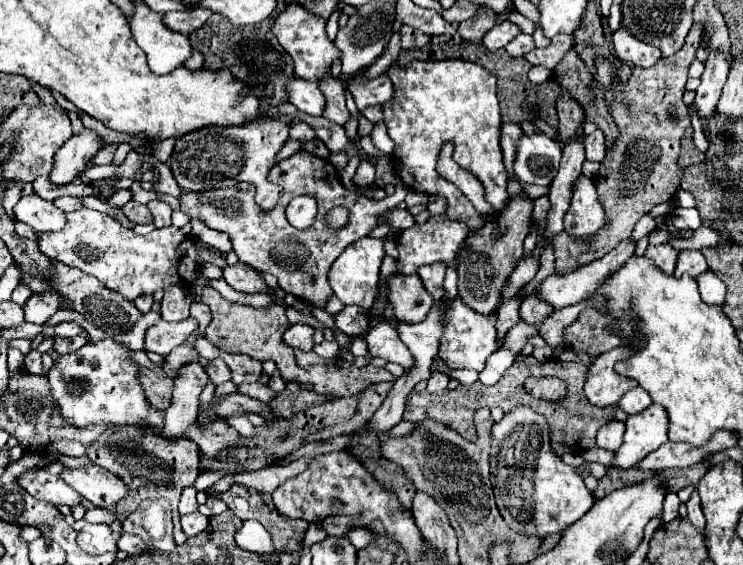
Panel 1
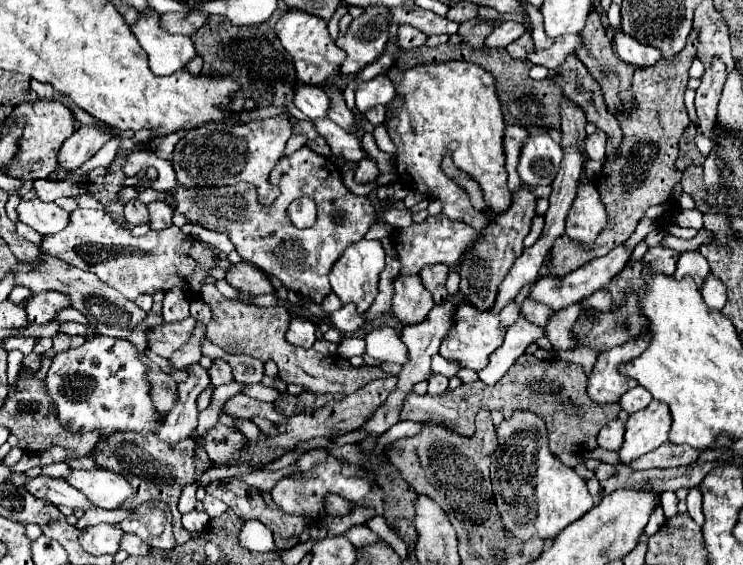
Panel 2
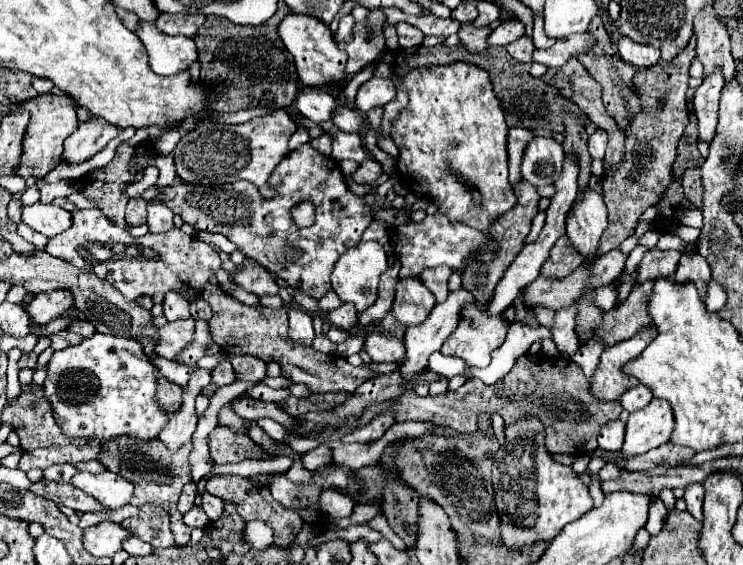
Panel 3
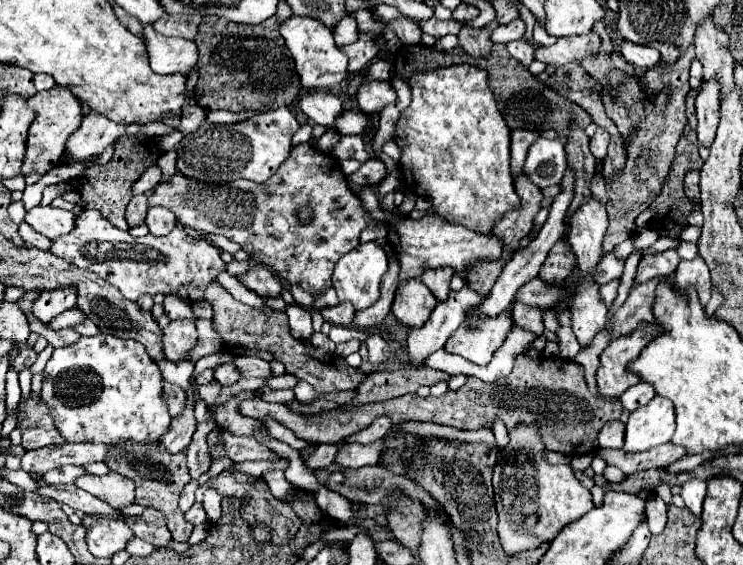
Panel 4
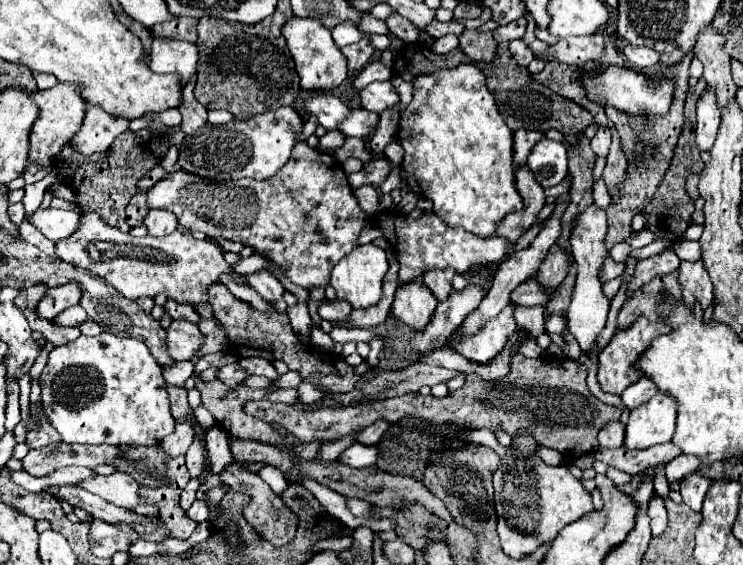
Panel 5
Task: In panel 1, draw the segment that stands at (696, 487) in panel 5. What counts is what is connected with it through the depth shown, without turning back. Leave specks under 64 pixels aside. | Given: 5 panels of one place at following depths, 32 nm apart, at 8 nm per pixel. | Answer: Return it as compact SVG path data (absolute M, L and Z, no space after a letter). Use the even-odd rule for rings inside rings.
M696 492L692 494L692 498L690 498L690 502L688 502L686 506L688 506L688 520L698 528L698 532L700 532L702 538L704 538L704 536L706 536L706 532L704 532L704 514L702 514L700 498L698 498Z

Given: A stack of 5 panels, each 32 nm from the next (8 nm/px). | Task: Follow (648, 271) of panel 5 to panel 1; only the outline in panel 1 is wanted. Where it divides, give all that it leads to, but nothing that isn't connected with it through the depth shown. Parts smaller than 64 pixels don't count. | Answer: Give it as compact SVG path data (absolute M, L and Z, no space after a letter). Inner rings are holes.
M660 244L660 246L648 246L648 250L644 252L646 258L654 260L654 264L666 272L666 274L672 274L674 272L674 266L676 266L676 258L678 258L678 250L670 244Z

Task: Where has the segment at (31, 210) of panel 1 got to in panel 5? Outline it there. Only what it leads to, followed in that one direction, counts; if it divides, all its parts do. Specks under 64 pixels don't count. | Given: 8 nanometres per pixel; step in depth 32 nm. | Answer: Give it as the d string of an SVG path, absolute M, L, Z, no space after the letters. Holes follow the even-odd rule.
M38 208L26 220L32 222L52 242L68 238L80 226L80 214L78 212L54 210L54 208L44 208L44 210Z

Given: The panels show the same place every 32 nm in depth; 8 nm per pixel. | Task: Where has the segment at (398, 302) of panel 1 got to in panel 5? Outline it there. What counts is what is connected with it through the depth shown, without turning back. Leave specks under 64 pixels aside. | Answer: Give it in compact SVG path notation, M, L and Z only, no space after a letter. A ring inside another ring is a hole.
M418 278L414 282L406 282L406 286L398 286L392 314L404 324L416 330L424 330L436 306L438 300L434 298L434 294L430 294L430 290L426 290L426 286L422 286L422 280Z

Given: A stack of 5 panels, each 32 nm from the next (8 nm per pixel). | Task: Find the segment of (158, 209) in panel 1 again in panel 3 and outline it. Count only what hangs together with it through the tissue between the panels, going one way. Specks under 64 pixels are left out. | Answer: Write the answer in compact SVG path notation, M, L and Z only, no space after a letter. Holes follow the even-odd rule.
M148 204L148 226L150 226L150 232L166 232L174 226L172 222L174 214L170 212L168 206L164 204Z

